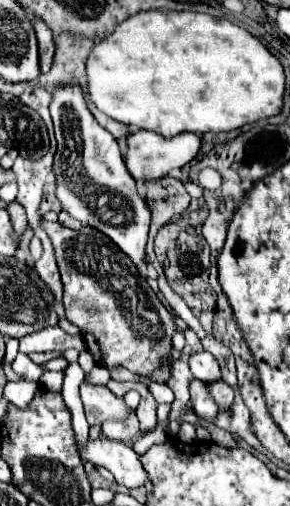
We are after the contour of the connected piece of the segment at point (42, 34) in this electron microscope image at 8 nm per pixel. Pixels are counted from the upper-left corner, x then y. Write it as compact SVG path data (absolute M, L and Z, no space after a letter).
M40 20L34 22L34 30L38 36L38 52L40 52L40 72L48 72L50 64L52 64L52 56L54 56L54 40L52 40L52 32L48 30L48 26Z

